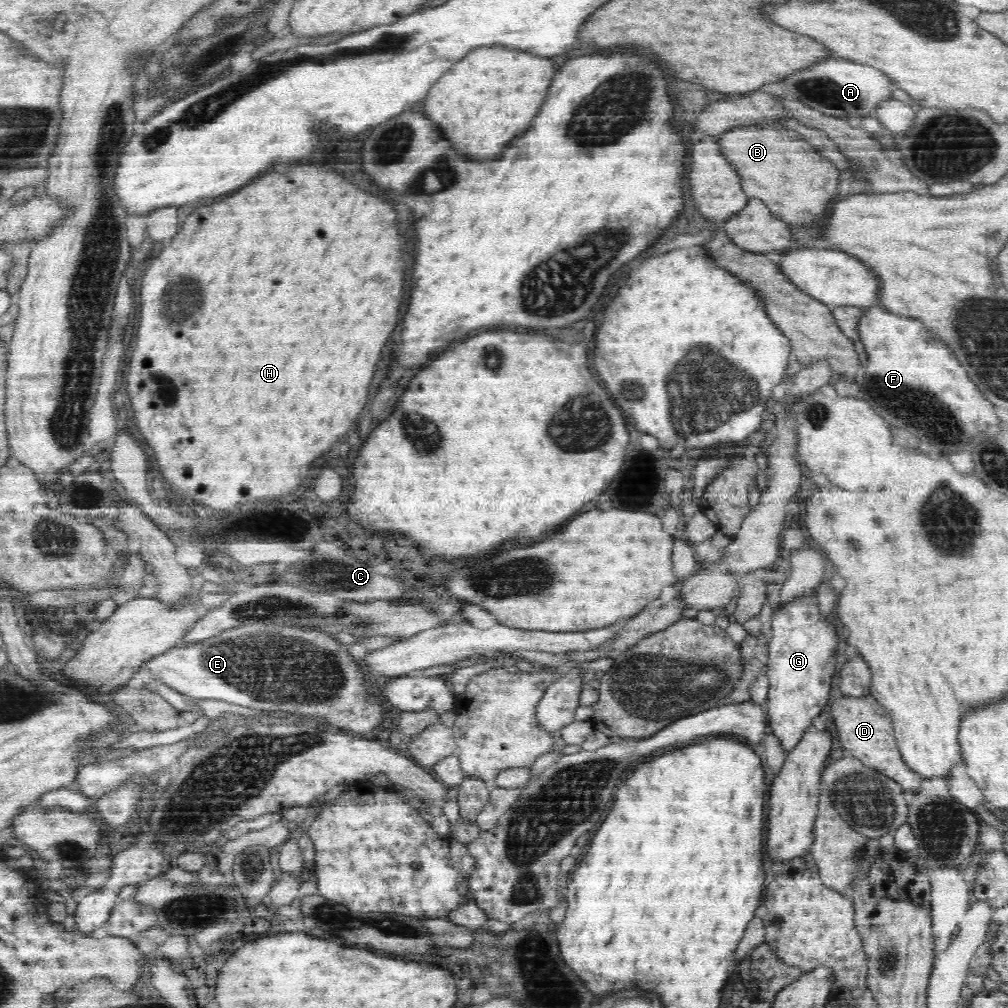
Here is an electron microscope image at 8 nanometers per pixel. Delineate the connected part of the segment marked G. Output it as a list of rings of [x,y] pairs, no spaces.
[[[816,594],[812,596],[803,596],[777,607],[774,611],[771,629],[773,637],[769,640],[768,660],[766,673],[770,686],[767,694],[767,714],[769,715],[769,730],[772,731],[775,738],[780,739],[783,750],[788,752],[794,750],[798,745],[799,739],[806,734],[806,729],[813,724],[816,715],[820,714],[825,706],[830,702],[828,694],[833,688],[834,654],[838,648],[838,638],[836,630],[830,622],[822,618],[822,613],[818,610],[819,598]]]

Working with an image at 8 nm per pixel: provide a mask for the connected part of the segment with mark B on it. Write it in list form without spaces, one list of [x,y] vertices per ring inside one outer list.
[[[768,124],[738,126],[736,129],[724,132],[715,140],[721,147],[722,154],[740,173],[742,190],[748,198],[758,198],[764,201],[776,218],[788,224],[808,226],[808,224],[818,224],[826,220],[828,208],[834,202],[834,196],[838,194],[838,179],[841,172],[832,162],[828,162],[822,156],[820,156],[820,166],[818,166],[818,152],[808,144],[808,141],[798,136],[798,132],[788,130],[783,126]]]

